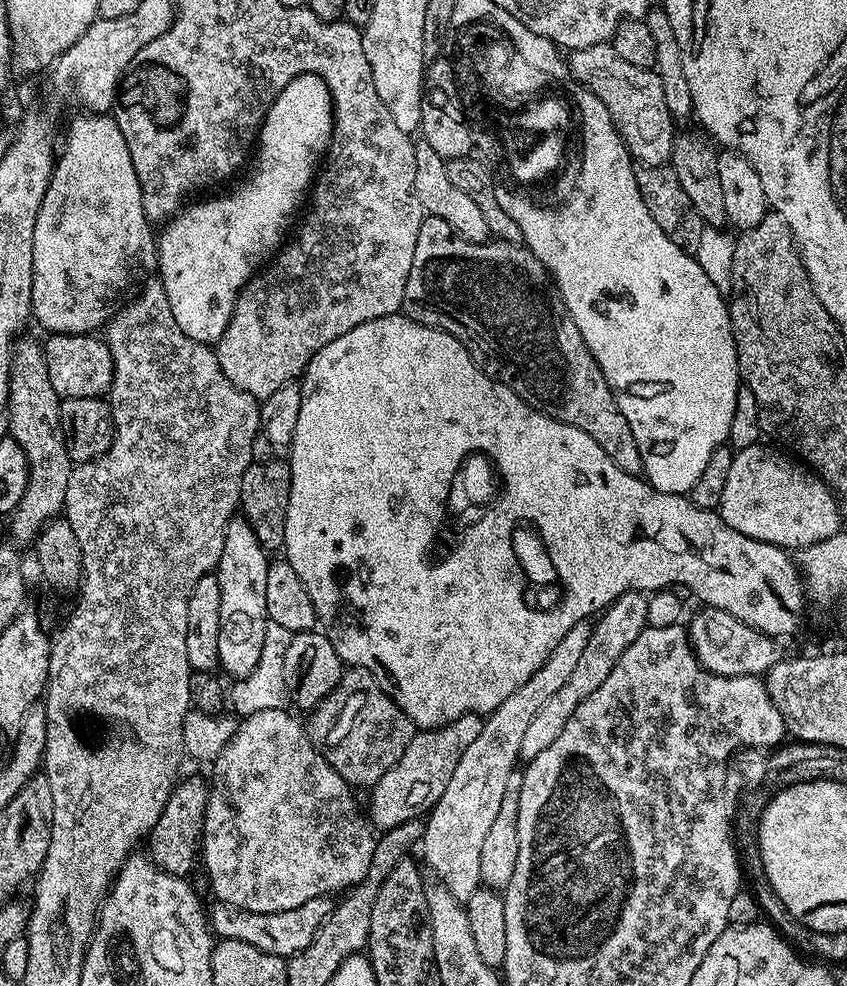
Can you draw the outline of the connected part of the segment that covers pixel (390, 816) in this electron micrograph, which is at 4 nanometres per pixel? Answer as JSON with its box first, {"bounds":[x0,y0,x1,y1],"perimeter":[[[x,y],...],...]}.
{"bounds":[371,712,484,830],"perimeter":[[[471,712],[443,728],[417,731],[410,746],[406,746],[406,754],[402,754],[402,758],[398,758],[398,762],[394,762],[394,766],[390,766],[390,770],[386,770],[371,788],[371,823],[377,829],[387,830],[431,812],[438,798],[442,798],[462,754],[466,754],[466,749],[478,739],[478,734],[482,734],[484,722],[483,715]]]}

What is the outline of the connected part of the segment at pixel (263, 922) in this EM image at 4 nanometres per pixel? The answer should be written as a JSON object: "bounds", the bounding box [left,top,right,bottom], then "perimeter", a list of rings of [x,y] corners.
{"bounds":[210,895,334,958],"perimeter":[[[331,895],[310,898],[310,902],[302,902],[302,906],[281,912],[251,912],[223,902],[213,905],[210,908],[210,928],[220,940],[250,942],[250,946],[258,946],[258,950],[266,954],[289,958],[306,950],[314,942],[321,926],[332,914],[334,900]]]}

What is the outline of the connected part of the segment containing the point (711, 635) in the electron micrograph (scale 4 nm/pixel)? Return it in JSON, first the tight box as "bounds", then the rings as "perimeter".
{"bounds":[687,606,782,677],"perimeter":[[[707,606],[687,621],[688,639],[692,642],[692,651],[696,653],[698,662],[707,672],[719,676],[759,676],[763,677],[782,659],[782,652],[773,637],[762,634],[750,626],[746,626],[738,618],[728,612]]]}

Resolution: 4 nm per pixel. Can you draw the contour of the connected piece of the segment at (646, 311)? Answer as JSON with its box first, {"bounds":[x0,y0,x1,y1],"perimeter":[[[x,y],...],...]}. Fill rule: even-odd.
{"bounds":[498,88,742,494],"perimeter":[[[584,88],[584,104],[590,116],[586,120],[588,126],[589,152],[584,165],[584,176],[580,176],[580,196],[572,200],[572,208],[564,208],[564,212],[532,212],[524,200],[516,200],[516,196],[504,196],[500,192],[498,206],[514,218],[518,230],[522,230],[522,243],[524,247],[531,250],[536,255],[538,262],[548,271],[549,277],[554,285],[555,291],[563,300],[570,318],[574,318],[574,326],[582,334],[590,354],[598,362],[614,398],[618,402],[618,410],[622,410],[622,415],[626,417],[626,422],[630,422],[630,430],[634,430],[634,442],[638,442],[638,450],[642,450],[642,462],[644,463],[644,476],[653,488],[659,492],[679,492],[681,494],[691,493],[694,482],[698,482],[702,470],[706,470],[706,462],[710,462],[710,454],[714,450],[725,447],[728,435],[730,434],[730,422],[734,418],[734,402],[736,401],[736,391],[742,387],[740,379],[740,367],[736,365],[736,347],[734,346],[734,334],[732,333],[732,319],[728,313],[726,297],[702,274],[702,266],[698,266],[695,255],[683,252],[666,234],[662,234],[662,226],[650,218],[650,210],[646,210],[646,202],[642,202],[642,194],[638,190],[636,181],[636,168],[628,148],[622,142],[614,122],[610,122],[610,114],[606,114],[606,106],[590,90]]]}

